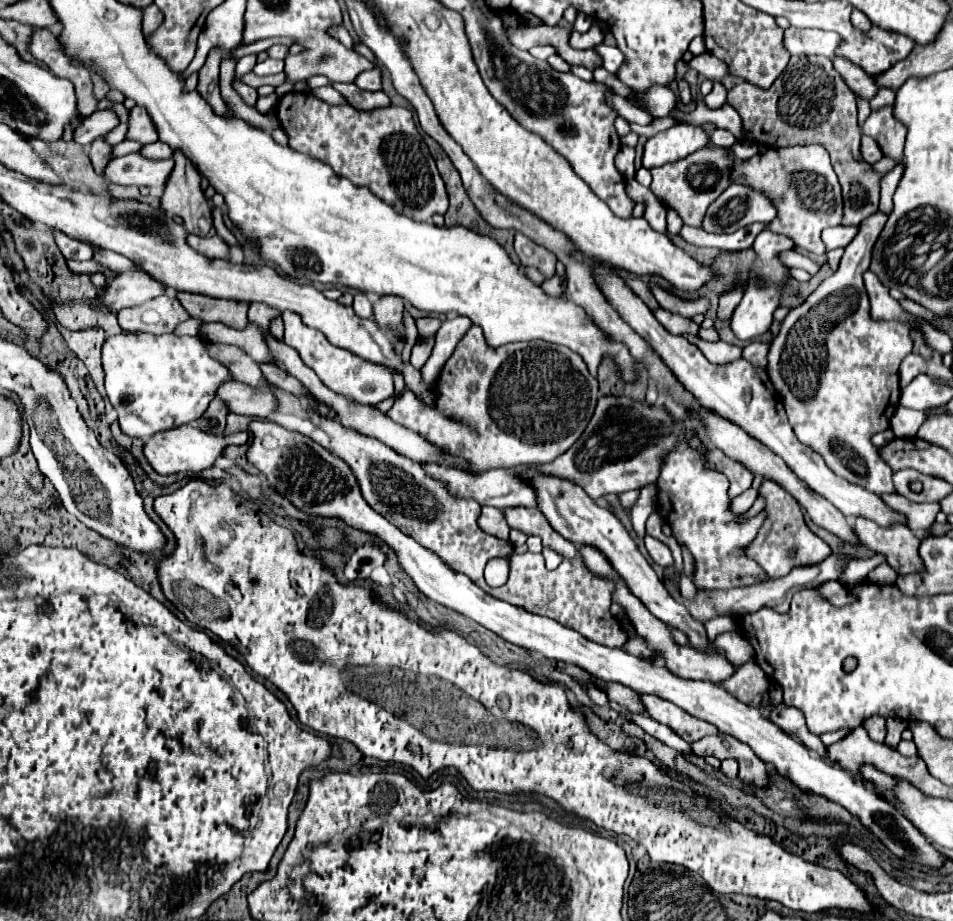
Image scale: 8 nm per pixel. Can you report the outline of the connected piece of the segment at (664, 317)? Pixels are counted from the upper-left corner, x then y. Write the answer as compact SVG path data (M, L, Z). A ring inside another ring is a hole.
M658 308L654 310L654 316L656 320L670 332L670 334L678 334L678 336L684 336L684 334L692 334L692 336L698 336L698 330L700 326L694 324L690 318L682 318L682 316L676 316L664 308Z

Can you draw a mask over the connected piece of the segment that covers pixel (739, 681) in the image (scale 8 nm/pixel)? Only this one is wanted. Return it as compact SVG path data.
M750 660L736 668L734 676L728 682L724 682L724 688L744 704L758 708L764 700L764 694L768 694L768 678L760 670L760 666L754 660Z

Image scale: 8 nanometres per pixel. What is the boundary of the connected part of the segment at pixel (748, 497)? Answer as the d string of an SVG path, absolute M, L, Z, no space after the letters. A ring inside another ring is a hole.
M746 490L744 494L740 494L740 496L736 496L732 502L730 502L730 512L734 512L734 514L742 514L742 512L746 512L752 504L754 504L754 500L756 500L756 490Z

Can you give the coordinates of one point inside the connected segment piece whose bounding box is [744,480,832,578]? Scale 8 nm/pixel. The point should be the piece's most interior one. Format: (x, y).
(784, 530)

